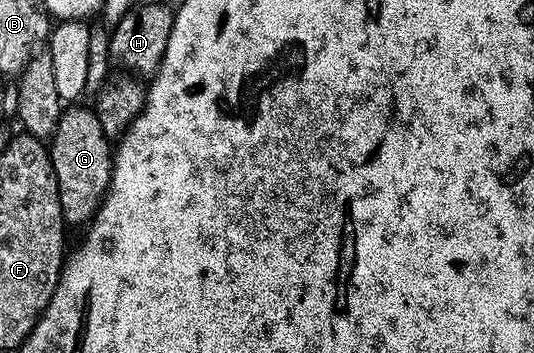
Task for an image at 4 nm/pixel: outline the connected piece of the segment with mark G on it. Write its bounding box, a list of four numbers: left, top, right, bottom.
[48,109,114,227]

